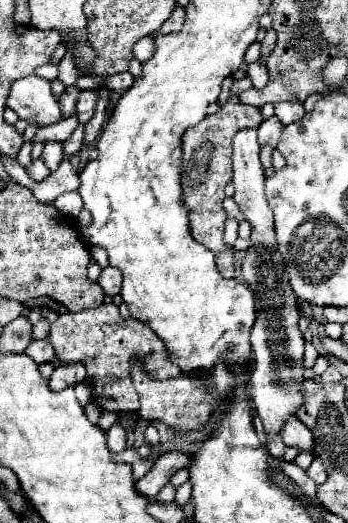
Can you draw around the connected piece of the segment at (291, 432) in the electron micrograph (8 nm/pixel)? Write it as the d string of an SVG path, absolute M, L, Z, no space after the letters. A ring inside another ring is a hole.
M290 418L284 424L284 432L282 432L282 440L286 446L294 446L300 452L310 452L314 454L314 436L310 434L308 426L304 426L298 418Z

